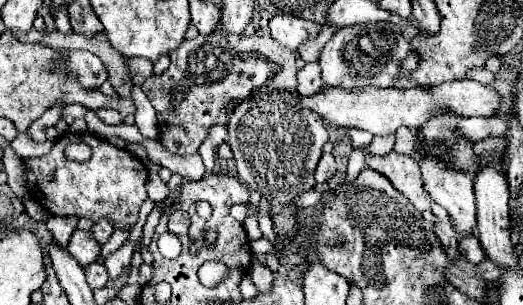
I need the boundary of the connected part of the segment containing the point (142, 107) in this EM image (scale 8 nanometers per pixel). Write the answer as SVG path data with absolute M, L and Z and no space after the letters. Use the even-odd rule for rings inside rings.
M139 86L131 88L131 98L137 106L135 112L135 126L139 128L143 138L157 138L159 130L157 130L157 118L155 118L155 110L149 102L149 98L145 96L145 92Z

